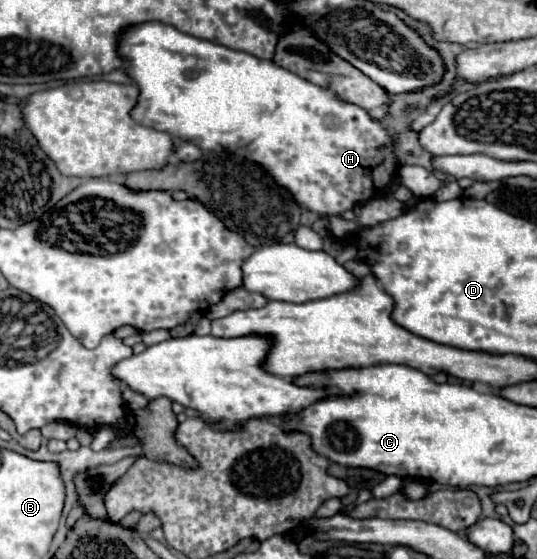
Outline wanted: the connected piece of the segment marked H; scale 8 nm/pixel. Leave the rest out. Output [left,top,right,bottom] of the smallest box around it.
[117,21,397,215]

